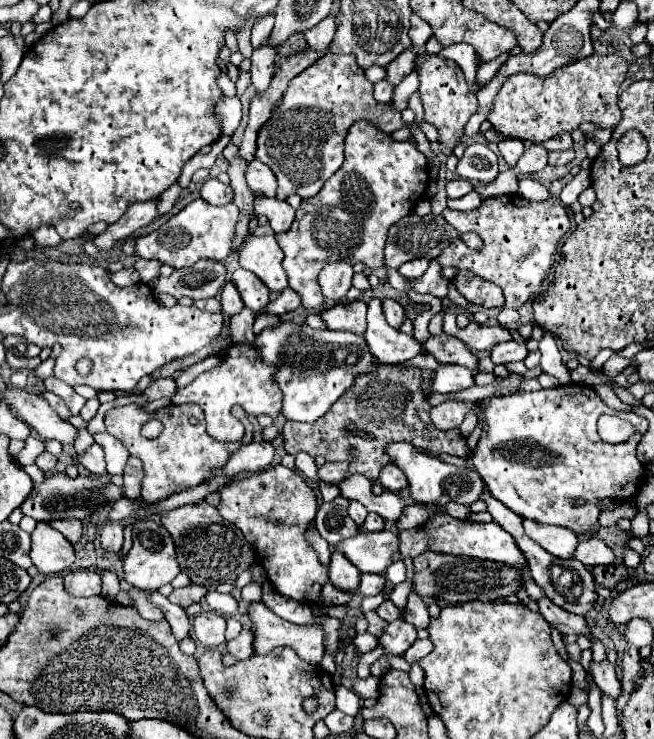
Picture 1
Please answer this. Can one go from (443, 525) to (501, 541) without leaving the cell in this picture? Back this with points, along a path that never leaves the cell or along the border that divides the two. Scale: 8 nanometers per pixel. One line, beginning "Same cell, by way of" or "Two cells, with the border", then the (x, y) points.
Same cell, by way of (473, 536)

